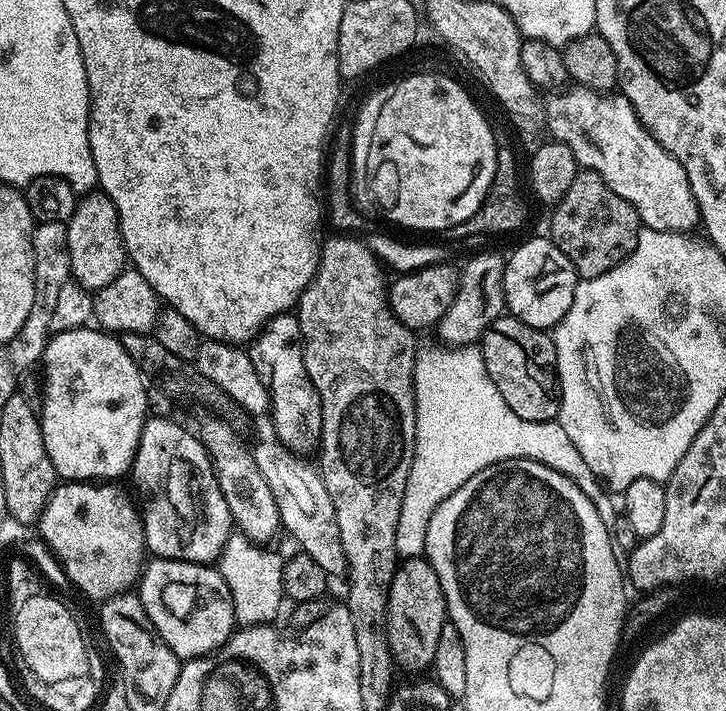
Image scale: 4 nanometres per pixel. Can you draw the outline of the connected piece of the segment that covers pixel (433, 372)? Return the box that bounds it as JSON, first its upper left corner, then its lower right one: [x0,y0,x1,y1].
[396,346,618,558]

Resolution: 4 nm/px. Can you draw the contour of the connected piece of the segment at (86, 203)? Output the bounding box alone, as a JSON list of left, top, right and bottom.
[68,191,126,290]

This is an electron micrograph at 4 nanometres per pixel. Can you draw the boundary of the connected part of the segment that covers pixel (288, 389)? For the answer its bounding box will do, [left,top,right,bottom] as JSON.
[247,314,322,454]

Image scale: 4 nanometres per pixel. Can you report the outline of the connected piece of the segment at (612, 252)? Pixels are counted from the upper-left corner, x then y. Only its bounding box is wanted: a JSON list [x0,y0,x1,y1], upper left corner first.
[551,171,642,280]

